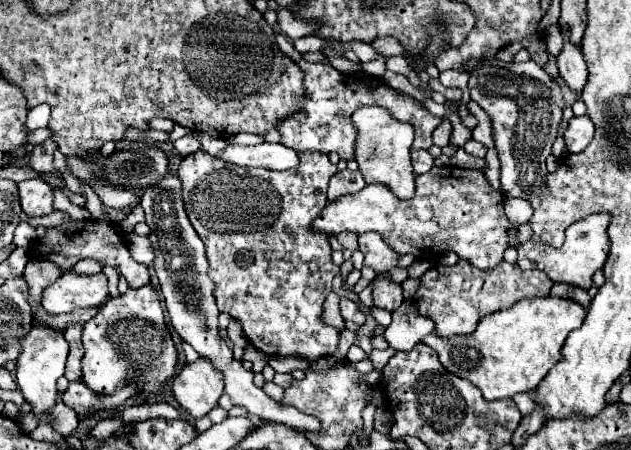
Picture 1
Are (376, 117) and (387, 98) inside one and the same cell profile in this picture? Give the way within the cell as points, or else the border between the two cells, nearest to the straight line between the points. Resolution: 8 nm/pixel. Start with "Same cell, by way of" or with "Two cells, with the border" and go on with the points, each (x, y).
Two cells, with the border (357, 137), (357, 130), (352, 122), (352, 116), (362, 106), (381, 106), (388, 112), (391, 112), (391, 115), (396, 120), (405, 123)

